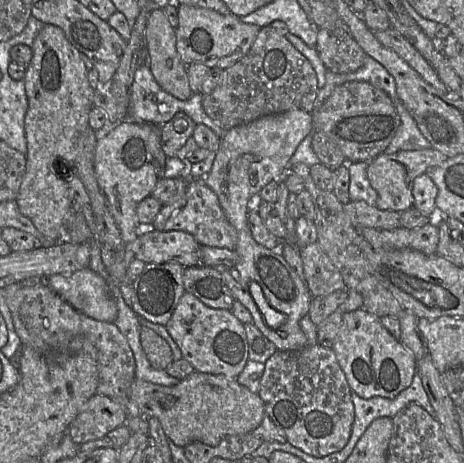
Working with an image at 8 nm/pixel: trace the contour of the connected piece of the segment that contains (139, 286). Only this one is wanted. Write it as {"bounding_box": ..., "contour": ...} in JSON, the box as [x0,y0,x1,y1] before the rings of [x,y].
{"bounding_box":[132,263,185,326],"contour":[[[177,263],[146,264],[134,281],[132,310],[139,317],[166,326],[185,294],[184,267]]]}

